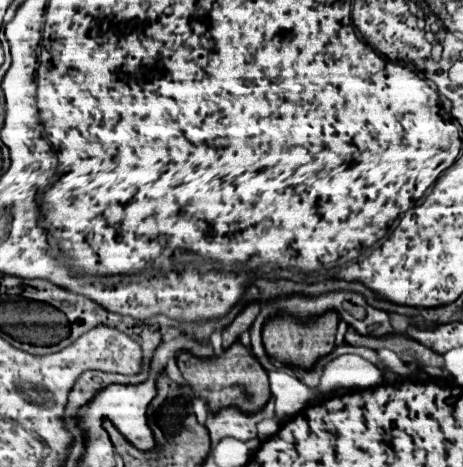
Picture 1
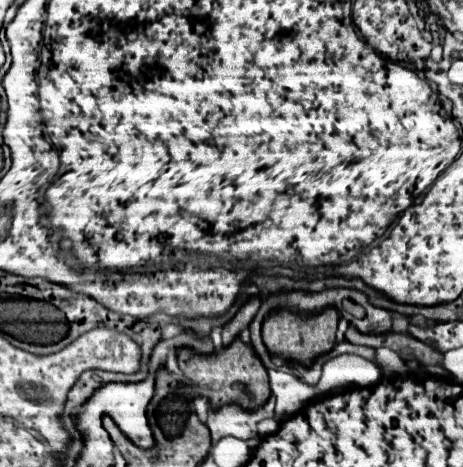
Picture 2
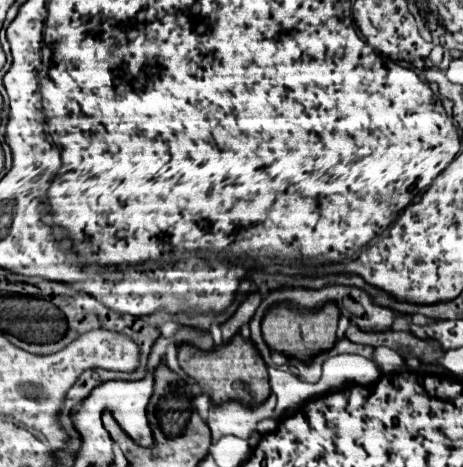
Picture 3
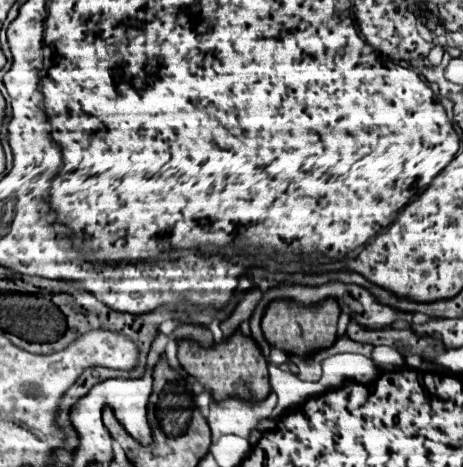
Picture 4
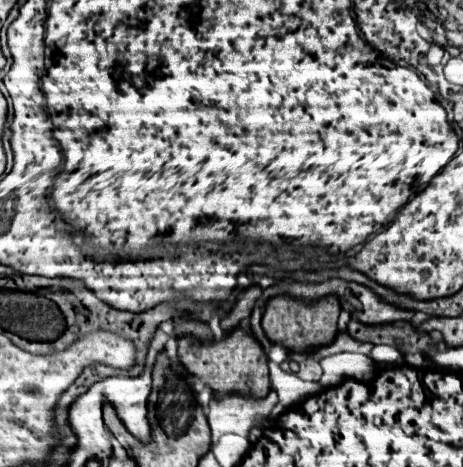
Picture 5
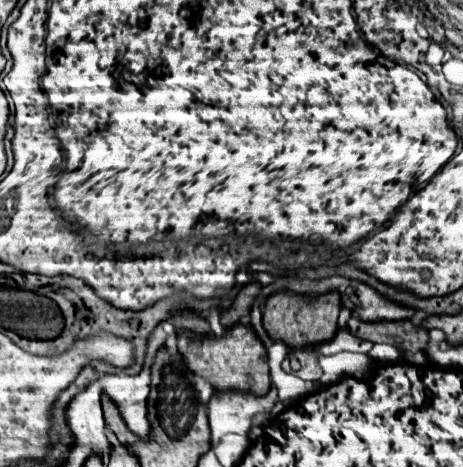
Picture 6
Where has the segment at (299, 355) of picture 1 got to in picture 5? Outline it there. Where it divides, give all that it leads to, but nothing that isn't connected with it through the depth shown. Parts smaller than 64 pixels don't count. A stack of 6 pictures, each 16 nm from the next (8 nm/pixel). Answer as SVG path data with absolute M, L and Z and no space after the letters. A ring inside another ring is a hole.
M334 296L322 298L320 302L314 304L304 304L294 298L274 298L266 306L262 328L272 344L278 344L290 352L310 352L334 342L338 314L340 314L340 304Z

